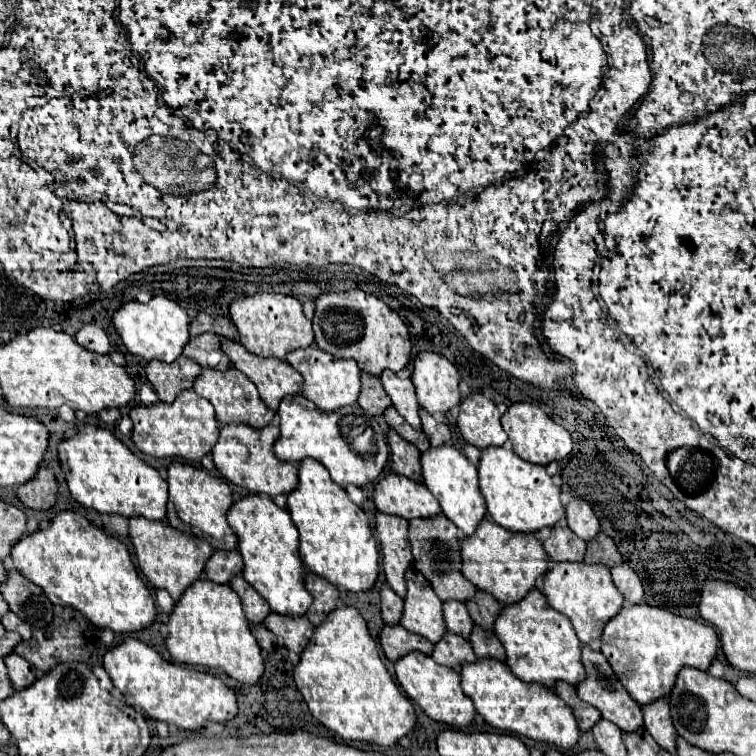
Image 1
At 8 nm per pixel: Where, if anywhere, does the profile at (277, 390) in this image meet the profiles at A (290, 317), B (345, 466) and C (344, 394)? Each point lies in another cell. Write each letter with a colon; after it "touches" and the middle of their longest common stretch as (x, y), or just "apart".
A: touches (259, 355)
B: touches (284, 396)
C: touches (296, 371)

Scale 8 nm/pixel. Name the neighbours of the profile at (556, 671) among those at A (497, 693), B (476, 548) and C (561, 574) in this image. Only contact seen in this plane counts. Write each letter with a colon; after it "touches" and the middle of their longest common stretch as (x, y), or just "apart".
A: touches (523, 679)
B: touches (519, 599)
C: touches (564, 615)

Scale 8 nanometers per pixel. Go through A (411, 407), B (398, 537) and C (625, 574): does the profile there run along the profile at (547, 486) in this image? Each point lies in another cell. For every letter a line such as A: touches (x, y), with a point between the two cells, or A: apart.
A: apart
B: apart
C: apart

